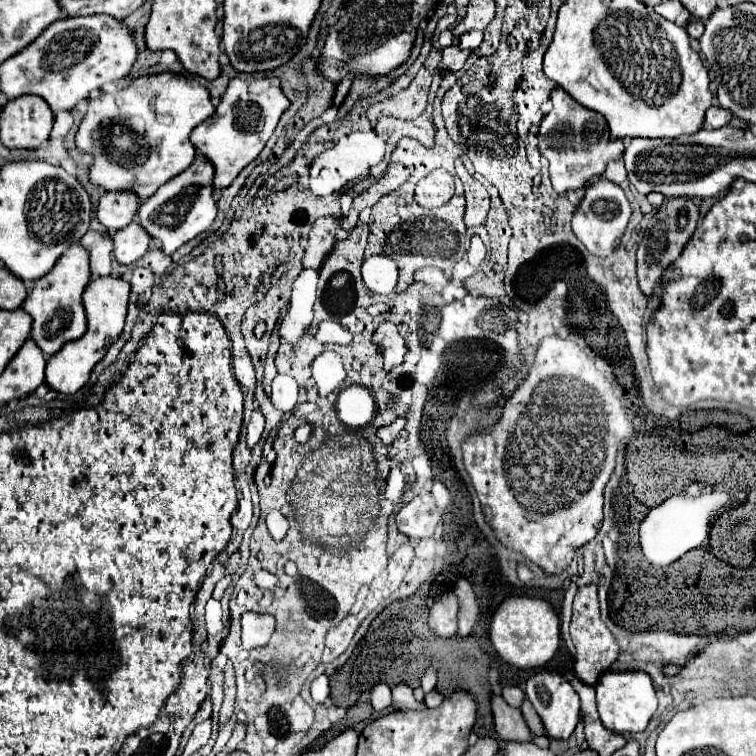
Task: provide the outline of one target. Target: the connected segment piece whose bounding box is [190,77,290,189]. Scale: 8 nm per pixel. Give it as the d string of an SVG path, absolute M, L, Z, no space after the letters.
M276 77L230 81L220 105L216 107L216 113L208 121L200 123L190 135L190 141L200 151L200 155L210 159L216 169L214 189L228 187L236 179L236 175L260 155L262 147L272 137L278 119L288 109L288 105L290 101L288 97L284 97L284 91L280 89L280 79Z

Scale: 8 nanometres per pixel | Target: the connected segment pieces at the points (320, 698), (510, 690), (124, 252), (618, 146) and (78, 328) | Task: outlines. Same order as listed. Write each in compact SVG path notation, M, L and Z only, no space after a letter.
M320 675L312 681L312 699L316 703L324 703L330 695L330 687L328 687L328 677L326 675Z
M504 687L502 697L510 707L520 707L524 701L524 691L520 687Z
M132 221L128 227L114 233L114 257L122 265L130 265L138 261L150 245L148 233L140 229L138 221Z
M556 87L550 93L550 101L554 107L540 123L538 149L550 161L552 187L556 189L556 193L584 189L592 179L604 173L610 161L622 157L624 143L622 139L612 141L606 119L576 103L562 87Z
M76 243L76 245L70 245L70 249L66 249L64 257L60 257L60 261L54 265L54 269L48 275L36 281L36 287L30 291L30 295L22 303L24 311L30 313L34 319L30 337L38 343L38 347L48 357L60 351L60 347L66 341L80 339L86 333L88 319L82 305L82 293L88 287L88 283L90 283L88 251L80 243Z

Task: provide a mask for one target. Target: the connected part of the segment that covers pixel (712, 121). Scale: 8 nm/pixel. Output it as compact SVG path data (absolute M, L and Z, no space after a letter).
M710 107L706 111L706 119L704 119L704 125L708 129L718 129L718 127L724 127L728 125L728 121L732 119L732 113L728 109L722 109L722 107Z

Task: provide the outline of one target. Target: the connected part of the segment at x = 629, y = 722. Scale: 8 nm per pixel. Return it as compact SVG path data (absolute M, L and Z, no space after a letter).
M606 671L596 683L596 703L598 703L600 721L606 729L616 731L616 733L628 731L634 735L646 729L648 721L652 719L658 707L658 697L656 697L654 683L648 673L644 671Z

